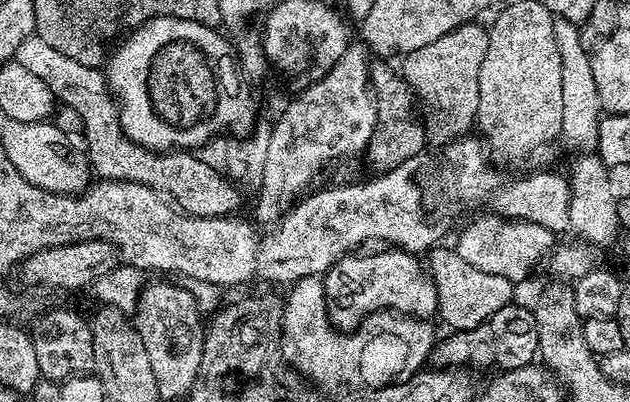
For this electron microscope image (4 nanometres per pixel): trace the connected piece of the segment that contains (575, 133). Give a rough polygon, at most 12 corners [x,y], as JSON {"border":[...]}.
{"border":[[553,19],[561,138],[592,151],[603,117],[578,23]]}

